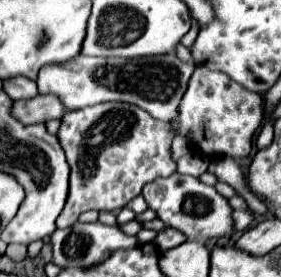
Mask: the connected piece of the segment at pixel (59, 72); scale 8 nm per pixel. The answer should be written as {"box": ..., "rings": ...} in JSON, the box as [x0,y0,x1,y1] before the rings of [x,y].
{"box":[39,54,195,120],"rings":[[[175,54],[139,58],[99,58],[75,56],[65,64],[47,64],[39,70],[39,94],[57,94],[67,110],[79,110],[101,102],[127,102],[147,110],[157,120],[173,120],[187,90],[195,64],[179,60]]]}

